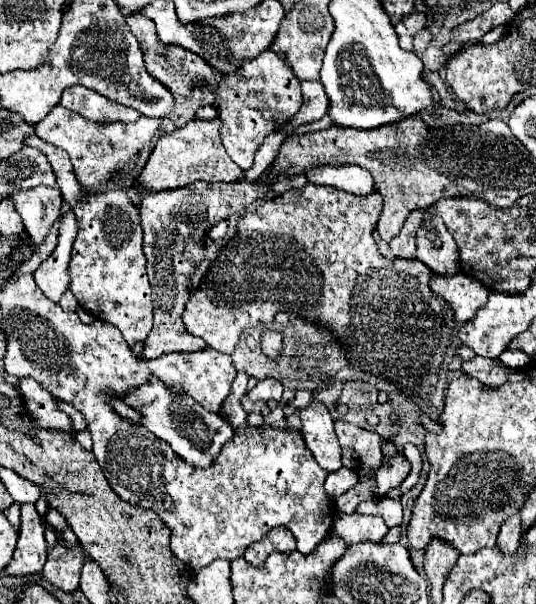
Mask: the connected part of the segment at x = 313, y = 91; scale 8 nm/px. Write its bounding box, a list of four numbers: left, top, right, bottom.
[282,79,330,133]

